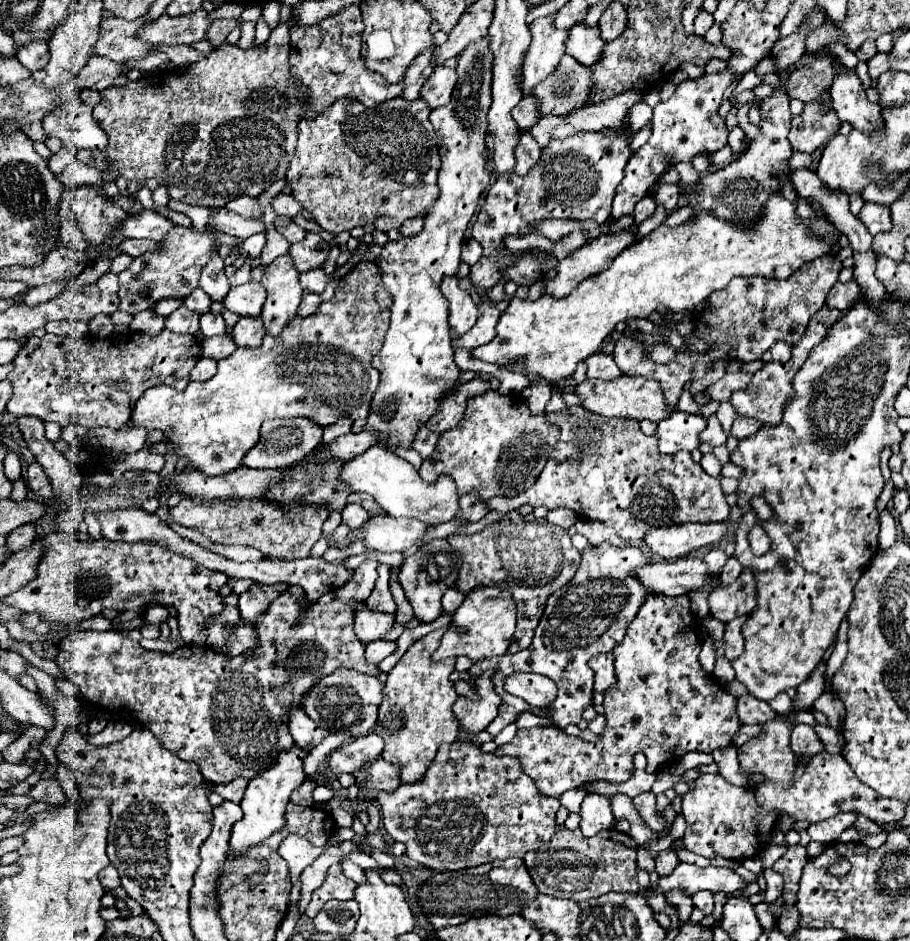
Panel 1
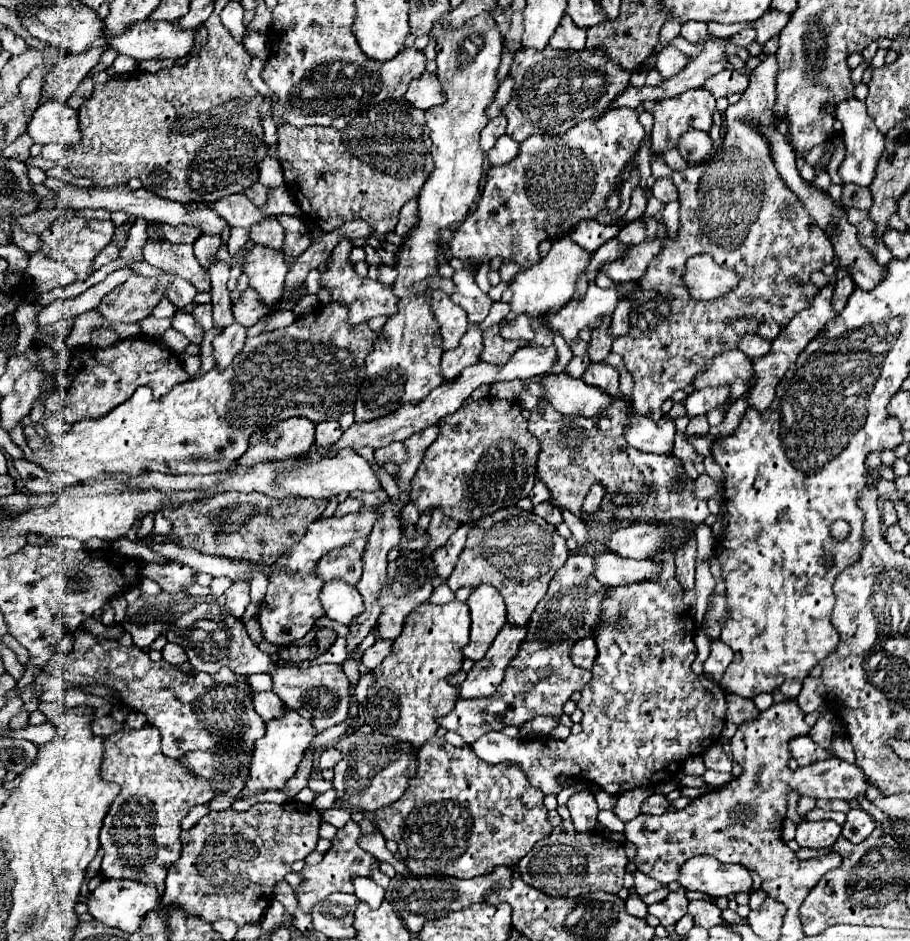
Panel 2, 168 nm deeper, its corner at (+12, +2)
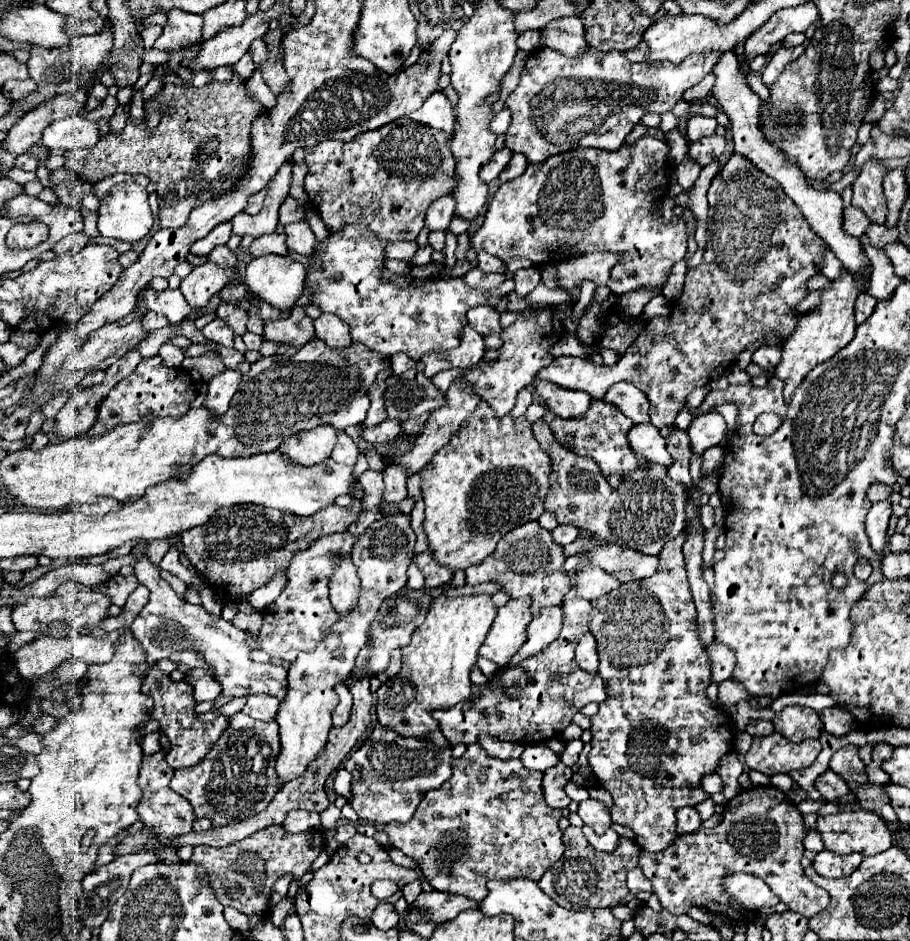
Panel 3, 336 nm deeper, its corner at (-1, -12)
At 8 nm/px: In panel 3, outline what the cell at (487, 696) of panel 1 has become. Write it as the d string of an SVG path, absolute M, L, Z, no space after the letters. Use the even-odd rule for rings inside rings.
M543 608L539 616L535 616L527 628L527 640L517 650L517 654L509 660L509 666L515 666L535 654L539 654L543 648L547 648L561 632L561 608Z

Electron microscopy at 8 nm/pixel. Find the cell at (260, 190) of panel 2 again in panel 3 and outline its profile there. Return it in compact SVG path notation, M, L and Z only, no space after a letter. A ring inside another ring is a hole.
M263 188L263 190L259 190L255 196L251 196L251 198L249 198L249 204L247 204L247 208L245 208L245 212L247 212L247 214L259 214L261 208L263 208L265 196L267 196L267 188Z

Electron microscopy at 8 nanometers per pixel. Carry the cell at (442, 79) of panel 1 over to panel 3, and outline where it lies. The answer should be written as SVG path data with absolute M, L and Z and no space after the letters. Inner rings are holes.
M433 92L425 104L417 110L409 114L413 120L431 126L431 128L439 128L445 130L447 134L453 132L453 124L455 124L455 114L453 114L453 106L449 102L449 98L445 96L445 92Z

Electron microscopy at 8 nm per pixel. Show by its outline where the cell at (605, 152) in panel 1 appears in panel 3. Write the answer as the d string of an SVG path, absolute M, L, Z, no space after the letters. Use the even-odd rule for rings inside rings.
M641 136L635 144L625 142L619 152L577 148L573 152L563 152L547 158L539 164L529 164L523 176L505 182L495 192L483 226L471 236L471 248L475 252L487 250L489 254L509 260L509 258L529 258L535 266L549 264L549 252L561 256L575 256L595 250L623 252L623 260L613 268L611 282L607 284L613 294L621 296L639 288L663 288L675 262L685 258L687 252L687 232L683 218L673 216L671 224L665 226L661 216L653 216L651 208L667 192L667 170L671 162L667 158L667 142L653 136ZM597 176L601 182L601 194L597 198Z

